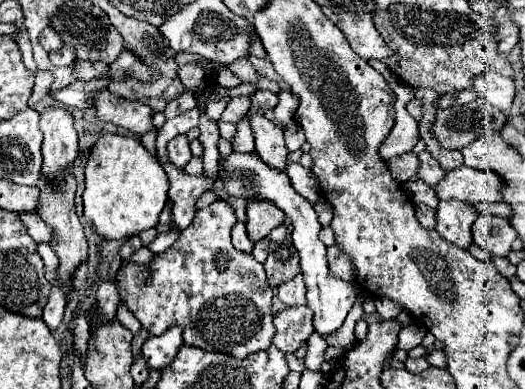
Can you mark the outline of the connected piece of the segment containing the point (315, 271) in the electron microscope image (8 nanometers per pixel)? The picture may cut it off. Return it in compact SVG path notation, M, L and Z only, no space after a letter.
M232 151L224 159L218 161L218 179L224 181L224 191L230 197L244 197L246 201L270 201L282 213L292 221L294 225L294 247L300 253L300 267L302 275L306 281L306 297L308 297L308 307L314 311L314 329L322 333L324 337L330 335L332 331L340 329L348 311L354 307L360 291L356 289L354 283L344 283L336 277L328 275L328 261L326 261L326 247L318 239L318 231L322 229L318 223L318 215L312 209L312 203L304 199L296 189L292 187L288 175L280 169L270 167L268 163L260 161L256 151L250 153L238 153Z

